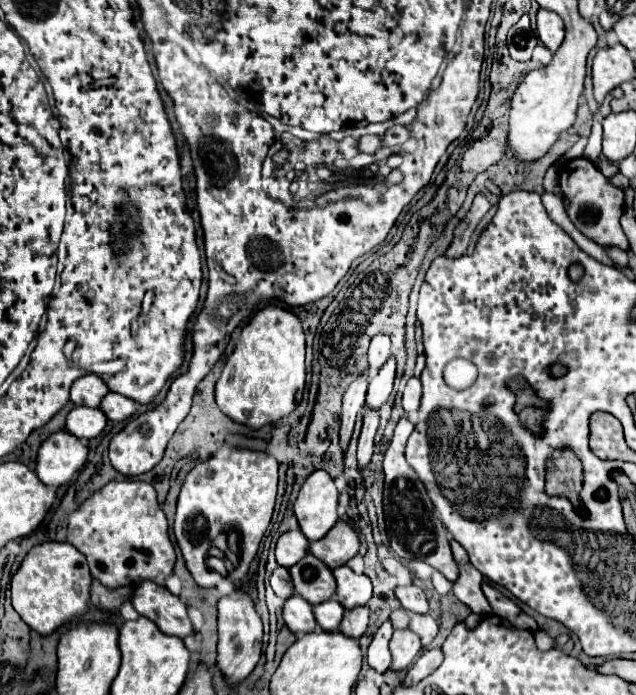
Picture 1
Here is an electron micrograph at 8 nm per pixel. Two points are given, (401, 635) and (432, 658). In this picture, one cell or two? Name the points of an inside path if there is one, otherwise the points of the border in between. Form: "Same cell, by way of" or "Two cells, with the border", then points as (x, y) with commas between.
Two cells, with the border (406, 670), (409, 668), (409, 666), (411, 666), (411, 664), (413, 664), (413, 662), (415, 662), (417, 656), (419, 656), (419, 654), (424, 649)

